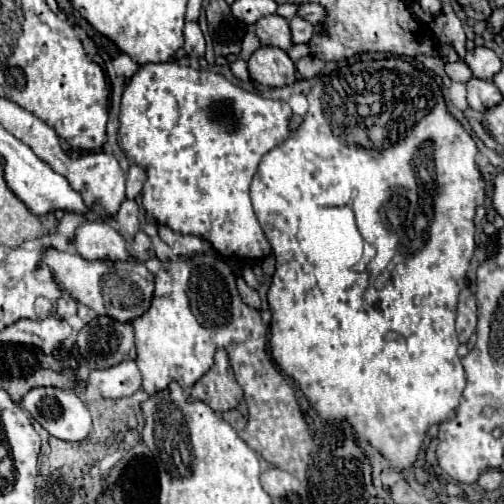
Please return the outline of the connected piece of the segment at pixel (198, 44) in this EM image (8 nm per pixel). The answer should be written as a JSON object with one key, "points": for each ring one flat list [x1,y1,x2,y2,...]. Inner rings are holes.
{"points":[[185,23,183,49,187,53,187,59,199,59,205,55,205,37,197,23]]}

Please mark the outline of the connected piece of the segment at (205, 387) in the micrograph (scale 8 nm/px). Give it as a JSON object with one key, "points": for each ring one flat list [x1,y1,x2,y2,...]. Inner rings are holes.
{"points":[[223,349,215,353,215,369,209,369,191,389,187,401,205,401,215,413,235,409,243,399,243,389,235,381,229,357]]}

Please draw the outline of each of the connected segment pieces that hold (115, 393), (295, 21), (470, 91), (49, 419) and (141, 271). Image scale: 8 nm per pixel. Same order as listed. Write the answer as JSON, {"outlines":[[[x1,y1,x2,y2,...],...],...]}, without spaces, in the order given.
{"outlines":[[[125,361,105,371,93,371,87,383,97,387,105,399,121,399,141,389,141,373,135,361]],[[293,17,289,21,289,27,293,43,309,43,309,39,313,37,313,25,301,17]],[[471,77,471,81,467,81,467,103,473,111,487,111,501,101,501,91,491,81,477,77]],[[35,387,31,389,23,399,21,405,25,411,31,413,35,421,43,425,53,437,63,441,83,441,91,431,91,415,87,405,71,391,71,389,59,389,59,387]],[[57,249,45,251,43,261,51,267,55,281,79,303,93,309,97,315,109,315,121,323,141,317,153,299,153,273,137,261,87,261,81,255,63,253]]]}

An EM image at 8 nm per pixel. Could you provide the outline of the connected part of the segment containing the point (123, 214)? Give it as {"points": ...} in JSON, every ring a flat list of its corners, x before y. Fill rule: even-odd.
{"points":[[135,201,121,203,121,209,115,215,115,223,125,239,133,239,135,233,139,231,139,223,141,223,139,217,141,217,141,211,139,211,139,205]]}

